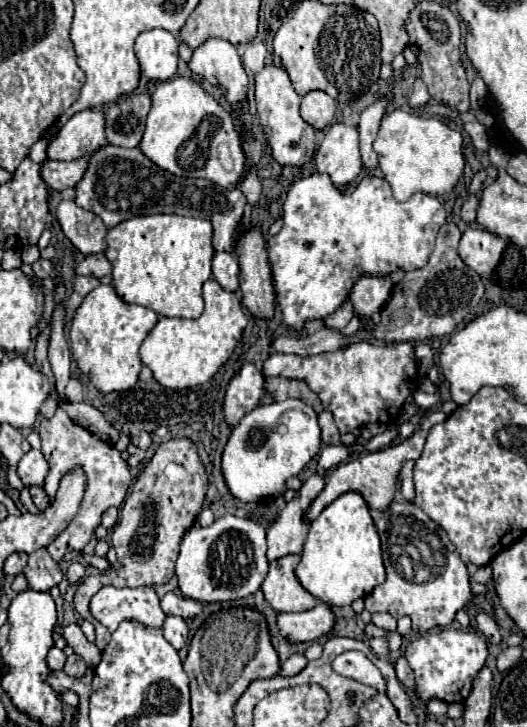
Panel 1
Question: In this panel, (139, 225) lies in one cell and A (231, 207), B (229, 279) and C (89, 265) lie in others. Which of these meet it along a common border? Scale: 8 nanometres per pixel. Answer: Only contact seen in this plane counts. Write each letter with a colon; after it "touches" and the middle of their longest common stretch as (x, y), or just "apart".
A: touches (175, 214)
B: touches (211, 264)
C: touches (108, 261)

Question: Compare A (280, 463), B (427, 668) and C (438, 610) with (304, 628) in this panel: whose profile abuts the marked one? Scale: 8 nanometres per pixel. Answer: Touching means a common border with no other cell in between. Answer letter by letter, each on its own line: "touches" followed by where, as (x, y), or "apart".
A: apart
B: apart
C: apart

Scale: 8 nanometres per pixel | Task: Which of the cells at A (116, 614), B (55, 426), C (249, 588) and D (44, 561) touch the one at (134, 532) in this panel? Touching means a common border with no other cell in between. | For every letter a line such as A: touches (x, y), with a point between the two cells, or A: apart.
A: touches (111, 586)
B: touches (127, 494)
C: touches (178, 547)
D: apart

